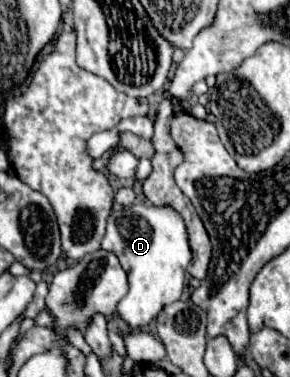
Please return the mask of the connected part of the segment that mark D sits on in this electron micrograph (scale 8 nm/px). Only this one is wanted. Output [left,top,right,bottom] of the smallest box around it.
[102,202,192,328]

